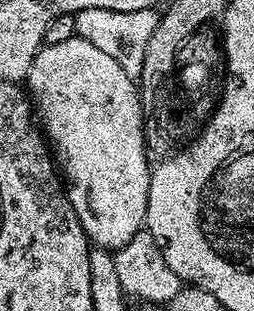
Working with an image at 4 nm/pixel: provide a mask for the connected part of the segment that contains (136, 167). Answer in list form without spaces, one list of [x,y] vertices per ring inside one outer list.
[[[75,36],[64,40],[64,44],[43,45],[32,60],[32,68],[24,82],[60,167],[66,195],[87,238],[95,247],[118,251],[144,230],[152,169],[151,163],[146,163],[146,130],[142,127],[144,107],[135,79],[130,78],[108,52],[100,52],[96,44],[88,44],[88,40]]]

